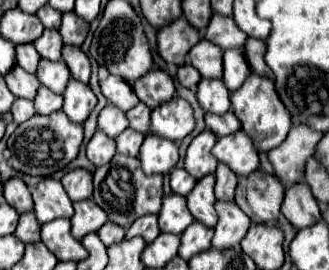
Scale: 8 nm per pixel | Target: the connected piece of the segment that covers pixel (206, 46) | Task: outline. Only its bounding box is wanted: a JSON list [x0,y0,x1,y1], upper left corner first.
[190,39,222,79]

